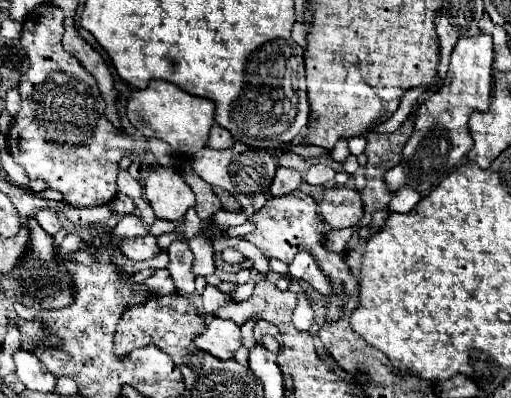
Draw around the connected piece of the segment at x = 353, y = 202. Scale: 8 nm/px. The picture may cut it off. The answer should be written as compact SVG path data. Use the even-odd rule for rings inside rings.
M347 186L325 190L323 202L319 204L319 214L331 228L355 226L363 218L363 202L359 190Z

